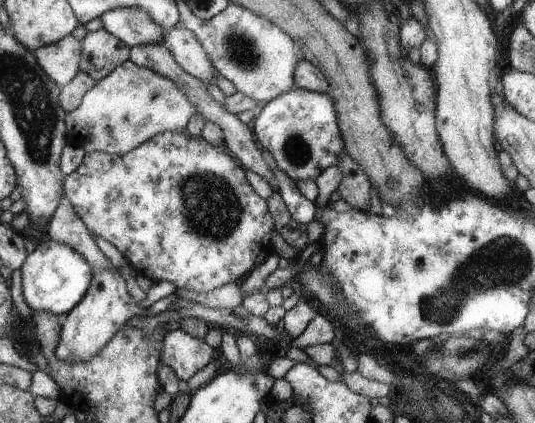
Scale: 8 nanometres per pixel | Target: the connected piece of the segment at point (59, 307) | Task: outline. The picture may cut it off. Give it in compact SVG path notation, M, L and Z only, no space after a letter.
M43 238L20 267L22 293L27 305L37 311L51 311L57 315L70 313L89 293L93 285L94 268L73 246Z

